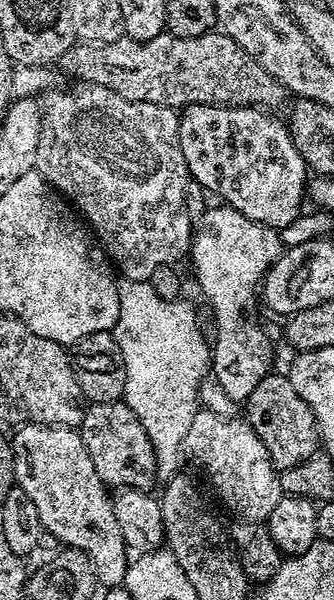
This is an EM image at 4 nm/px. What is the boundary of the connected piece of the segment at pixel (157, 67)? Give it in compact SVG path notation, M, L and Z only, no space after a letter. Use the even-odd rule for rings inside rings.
M164 32L154 39L140 42L128 37L114 42L81 42L65 53L63 65L81 78L82 83L102 86L127 100L184 108L186 106L255 106L273 108L284 98L287 91L276 78L267 73L234 38L224 32L210 32L194 38L180 38Z

